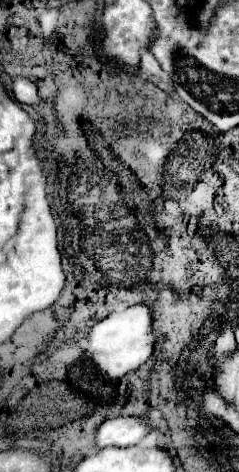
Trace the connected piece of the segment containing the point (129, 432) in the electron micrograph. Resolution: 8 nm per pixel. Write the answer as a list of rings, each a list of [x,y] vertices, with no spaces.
[[[132,416],[112,418],[112,420],[106,420],[98,428],[94,442],[96,442],[98,450],[108,448],[108,446],[118,446],[118,448],[122,448],[122,446],[134,446],[148,432],[150,432],[150,428],[140,418],[132,418]]]

